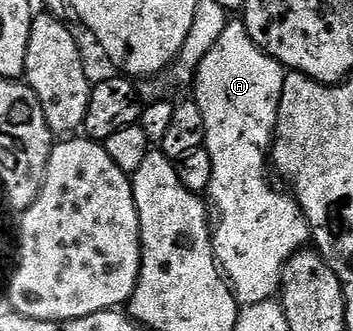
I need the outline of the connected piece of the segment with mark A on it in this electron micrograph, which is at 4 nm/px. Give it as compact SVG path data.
M230 19L220 39L216 39L212 51L204 55L192 78L192 99L204 115L204 147L208 155L212 155L212 183L208 190L208 201L214 216L214 258L242 307L271 300L282 288L282 272L288 259L292 259L292 255L311 240L310 224L297 201L289 192L281 193L273 189L266 178L266 165L268 169L286 75L287 70L275 57L269 57L264 50L256 47L256 43L252 43L252 35L248 35L245 20Z

